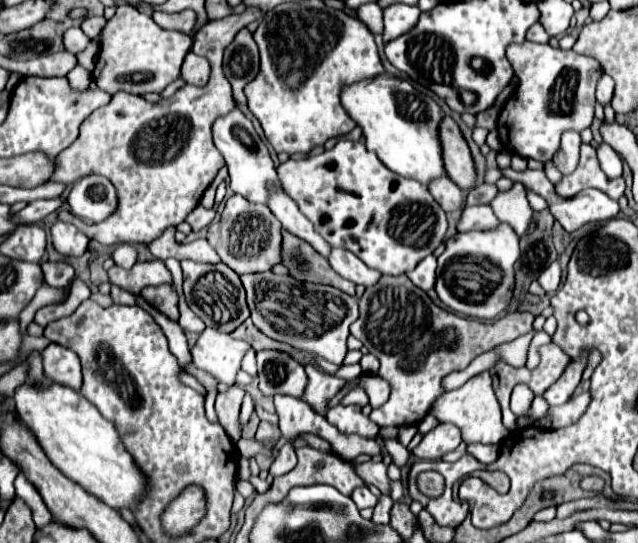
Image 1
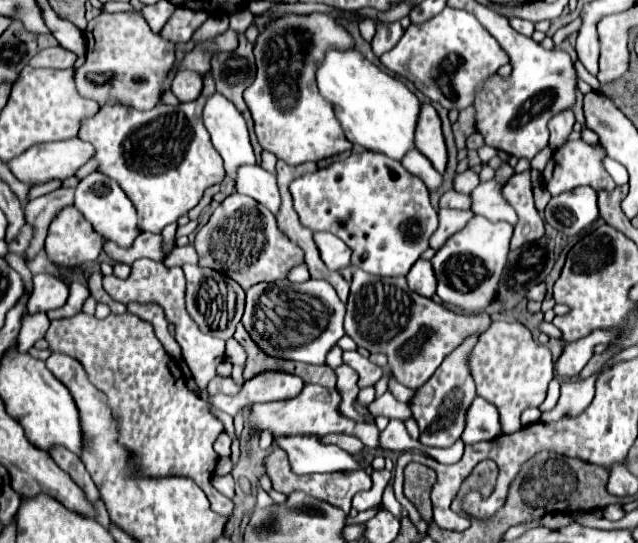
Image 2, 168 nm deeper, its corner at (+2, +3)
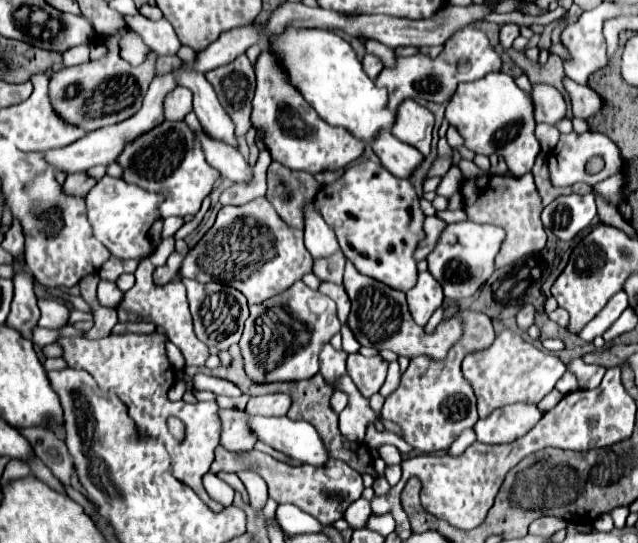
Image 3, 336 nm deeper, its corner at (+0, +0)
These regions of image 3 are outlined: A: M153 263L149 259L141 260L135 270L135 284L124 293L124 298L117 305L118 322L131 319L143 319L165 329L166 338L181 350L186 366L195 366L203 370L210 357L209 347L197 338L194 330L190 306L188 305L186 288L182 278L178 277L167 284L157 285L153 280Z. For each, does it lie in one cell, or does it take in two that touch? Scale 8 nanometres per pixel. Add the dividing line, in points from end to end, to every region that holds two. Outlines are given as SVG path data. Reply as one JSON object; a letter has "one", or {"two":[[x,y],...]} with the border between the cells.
{"A":"one"}

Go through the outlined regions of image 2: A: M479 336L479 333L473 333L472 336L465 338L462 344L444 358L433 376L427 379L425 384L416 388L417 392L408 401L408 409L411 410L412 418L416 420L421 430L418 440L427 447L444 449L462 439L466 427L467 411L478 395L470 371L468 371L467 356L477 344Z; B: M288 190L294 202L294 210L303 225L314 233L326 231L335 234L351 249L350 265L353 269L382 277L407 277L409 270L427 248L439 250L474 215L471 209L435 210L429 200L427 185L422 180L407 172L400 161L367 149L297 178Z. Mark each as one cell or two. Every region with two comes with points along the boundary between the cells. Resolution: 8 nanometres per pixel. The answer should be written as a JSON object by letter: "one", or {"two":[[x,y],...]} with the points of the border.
{"A":"one","B":{"two":[[438,211],[436,213],[437,226],[428,240],[429,246]]}}

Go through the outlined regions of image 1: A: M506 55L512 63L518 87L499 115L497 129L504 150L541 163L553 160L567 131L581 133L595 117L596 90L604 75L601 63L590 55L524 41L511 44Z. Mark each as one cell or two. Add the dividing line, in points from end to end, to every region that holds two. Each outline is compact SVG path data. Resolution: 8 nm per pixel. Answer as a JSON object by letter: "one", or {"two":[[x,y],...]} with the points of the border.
{"A":"one"}

